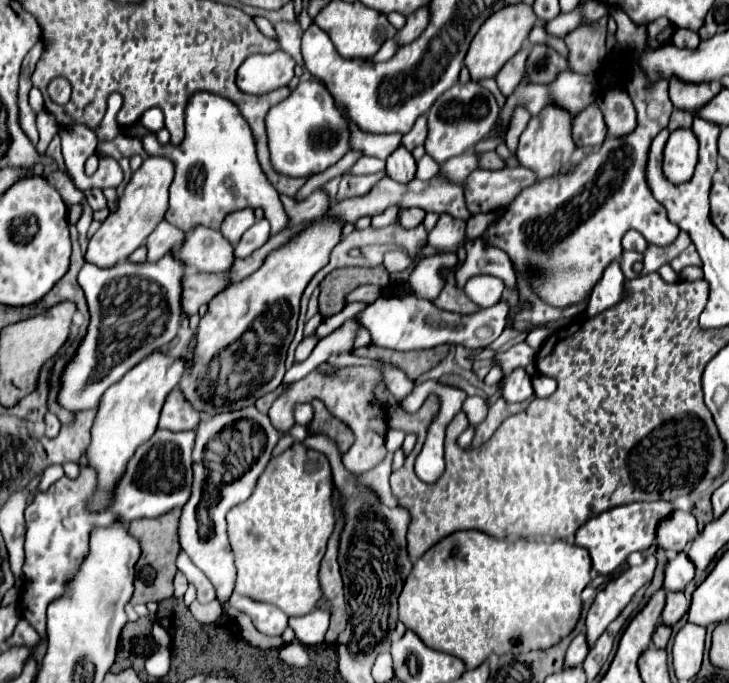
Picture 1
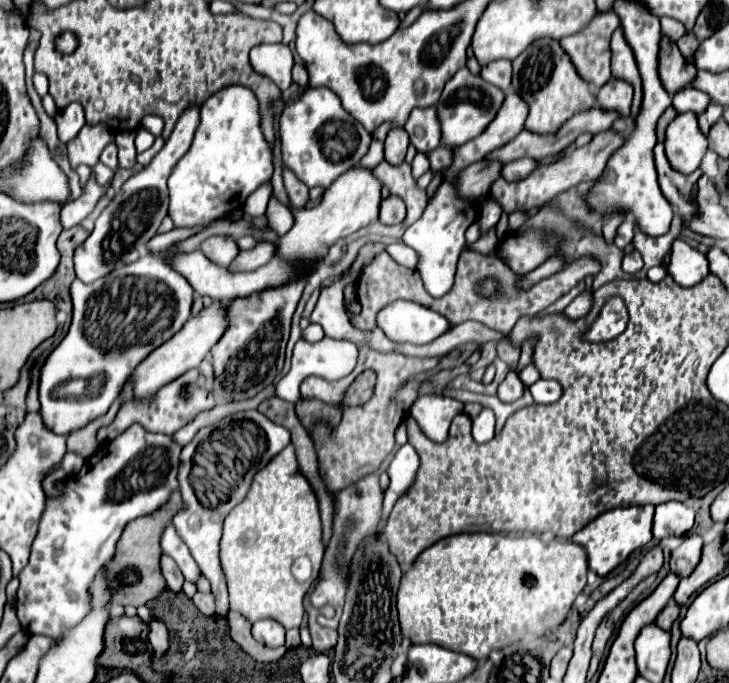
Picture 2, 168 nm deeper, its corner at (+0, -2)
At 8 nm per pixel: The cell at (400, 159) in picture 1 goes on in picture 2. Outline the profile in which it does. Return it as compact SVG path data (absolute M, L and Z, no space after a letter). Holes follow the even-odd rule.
M392 128L386 136L386 142L384 142L384 148L386 148L386 160L392 164L392 166L400 166L404 162L404 156L406 156L406 150L408 150L408 134L404 128L396 130Z

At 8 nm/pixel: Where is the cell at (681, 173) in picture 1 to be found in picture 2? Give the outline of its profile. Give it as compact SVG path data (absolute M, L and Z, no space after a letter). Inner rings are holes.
M678 114L666 130L664 144L670 166L680 174L692 174L708 150L708 140L698 128L696 114Z

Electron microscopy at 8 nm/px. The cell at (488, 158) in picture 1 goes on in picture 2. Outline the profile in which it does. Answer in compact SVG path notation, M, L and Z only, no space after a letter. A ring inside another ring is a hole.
M518 158L518 160L512 160L512 162L504 164L502 170L500 170L500 176L508 182L520 180L520 178L524 178L524 174L530 174L532 168L536 168L536 166L538 164L532 158Z

